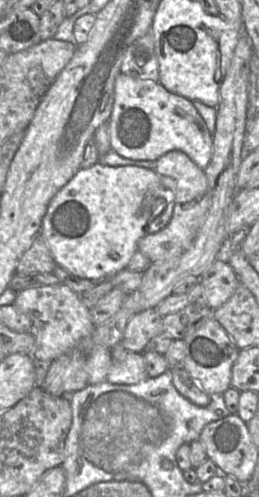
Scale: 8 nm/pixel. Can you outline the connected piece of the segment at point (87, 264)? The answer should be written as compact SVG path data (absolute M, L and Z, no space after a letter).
M98 162L81 168L52 198L42 220L40 236L46 242L56 265L79 278L110 280L127 268L142 237L168 225L174 205L175 191L164 186L160 175L154 170L137 166L111 167Z

